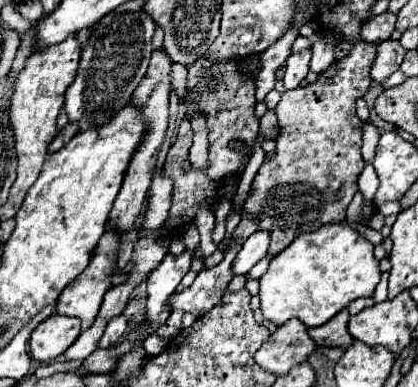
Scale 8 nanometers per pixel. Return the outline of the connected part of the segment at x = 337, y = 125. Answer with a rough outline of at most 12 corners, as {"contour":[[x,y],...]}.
{"contour":[[359,39],[275,107],[277,155],[243,215],[277,255],[345,223],[377,45]]}

